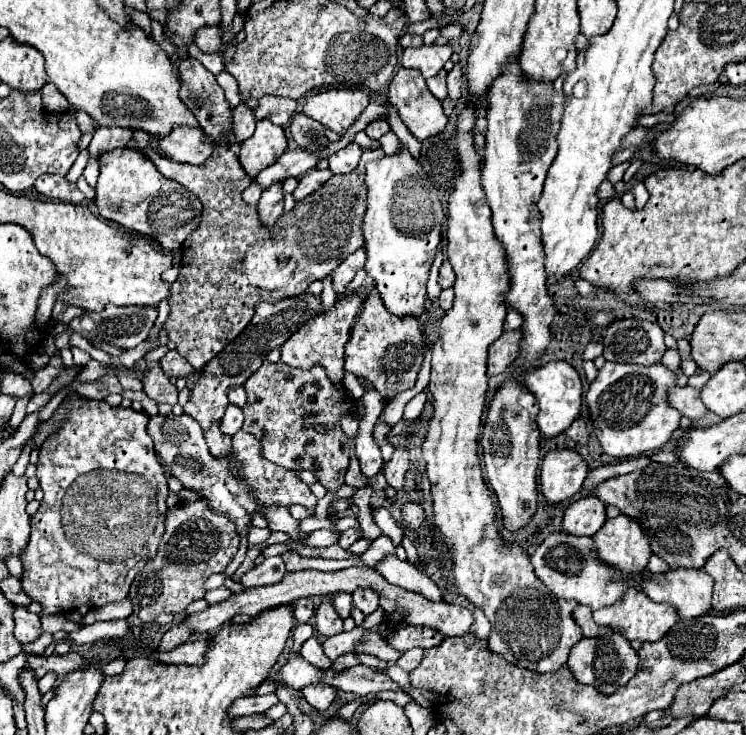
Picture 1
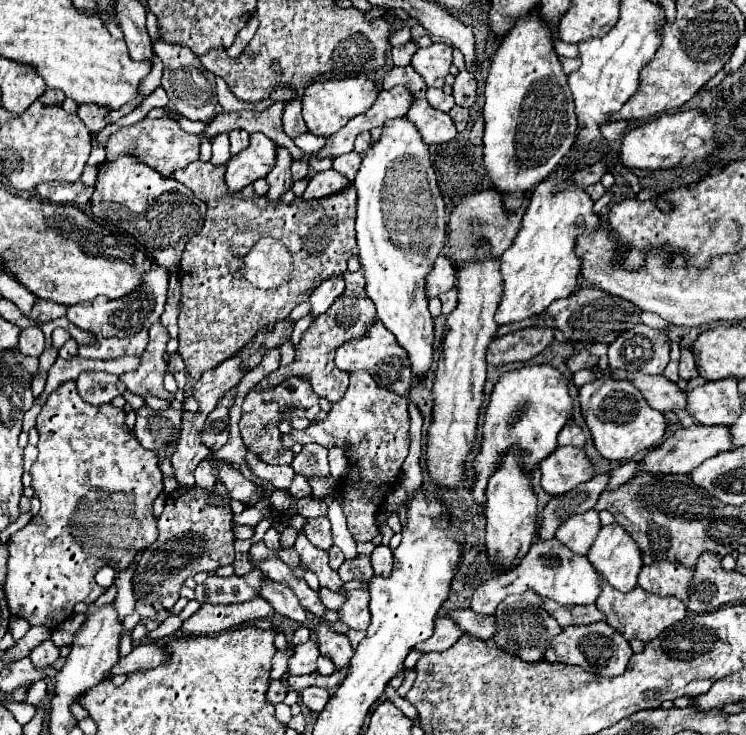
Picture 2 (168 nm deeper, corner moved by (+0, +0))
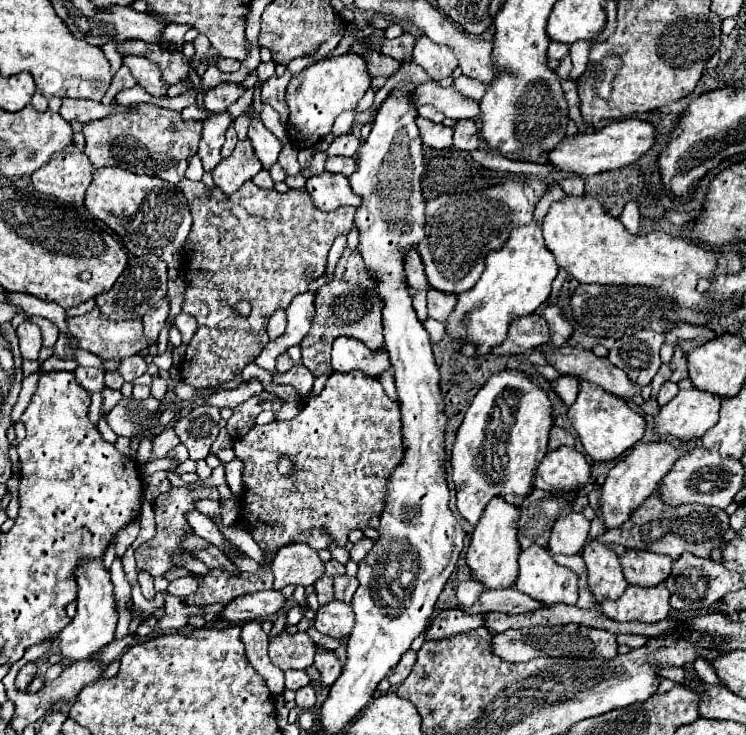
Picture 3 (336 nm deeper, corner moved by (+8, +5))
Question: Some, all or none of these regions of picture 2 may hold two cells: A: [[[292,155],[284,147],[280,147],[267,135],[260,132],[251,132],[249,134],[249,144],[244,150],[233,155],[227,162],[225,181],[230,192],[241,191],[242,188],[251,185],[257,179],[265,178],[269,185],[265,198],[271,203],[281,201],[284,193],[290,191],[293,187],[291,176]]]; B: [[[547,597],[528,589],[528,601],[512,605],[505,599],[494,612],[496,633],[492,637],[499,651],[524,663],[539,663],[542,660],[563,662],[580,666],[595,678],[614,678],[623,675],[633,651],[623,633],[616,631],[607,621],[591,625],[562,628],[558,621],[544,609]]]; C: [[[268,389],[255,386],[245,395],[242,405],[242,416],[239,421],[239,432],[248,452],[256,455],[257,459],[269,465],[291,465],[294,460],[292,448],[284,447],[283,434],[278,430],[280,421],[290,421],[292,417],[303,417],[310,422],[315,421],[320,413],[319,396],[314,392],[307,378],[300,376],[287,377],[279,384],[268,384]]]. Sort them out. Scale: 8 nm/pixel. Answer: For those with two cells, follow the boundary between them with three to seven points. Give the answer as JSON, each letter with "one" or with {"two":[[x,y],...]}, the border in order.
{"A":{"two":[[278,145],[275,150],[275,162],[265,175],[265,178]]},"B":{"two":[[563,628],[550,640],[550,645],[543,654],[544,659]]},"C":"one"}

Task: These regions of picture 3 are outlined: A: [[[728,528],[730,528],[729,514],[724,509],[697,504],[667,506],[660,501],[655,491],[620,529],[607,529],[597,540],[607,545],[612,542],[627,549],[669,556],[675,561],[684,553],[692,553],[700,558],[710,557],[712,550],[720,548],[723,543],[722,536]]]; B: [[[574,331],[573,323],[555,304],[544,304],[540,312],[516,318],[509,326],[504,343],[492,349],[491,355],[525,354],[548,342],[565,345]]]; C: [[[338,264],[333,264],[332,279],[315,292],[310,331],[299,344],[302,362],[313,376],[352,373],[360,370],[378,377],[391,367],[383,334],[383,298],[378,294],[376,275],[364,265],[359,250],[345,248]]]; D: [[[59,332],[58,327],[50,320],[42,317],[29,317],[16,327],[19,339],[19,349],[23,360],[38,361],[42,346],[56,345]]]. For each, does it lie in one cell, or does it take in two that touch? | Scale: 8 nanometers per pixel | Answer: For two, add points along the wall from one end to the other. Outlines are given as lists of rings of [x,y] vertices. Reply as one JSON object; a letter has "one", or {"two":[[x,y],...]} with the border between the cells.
{"A":"one","B":{"two":[[540,313],[547,324],[551,341]]},"C":{"two":[[384,349],[375,352],[356,337],[339,335],[332,342],[330,350],[332,371]]},"D":{"two":[[29,318],[39,328],[43,345]]}}

